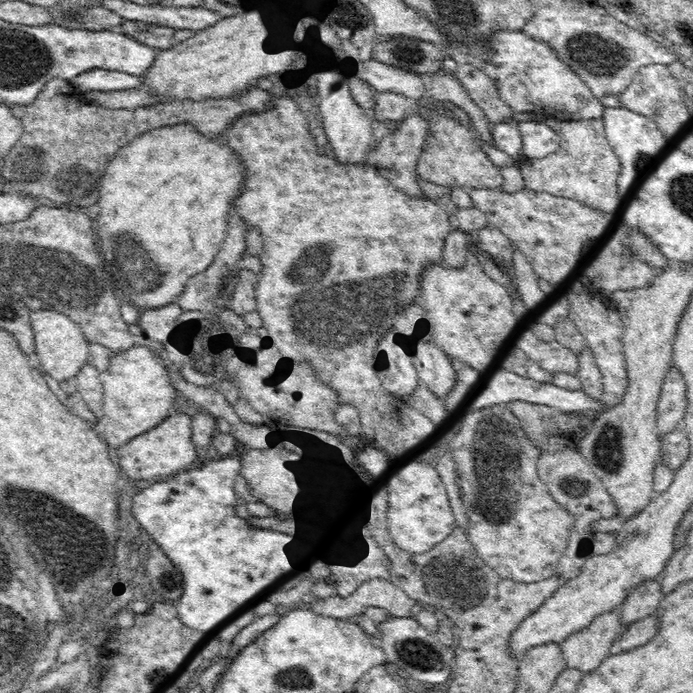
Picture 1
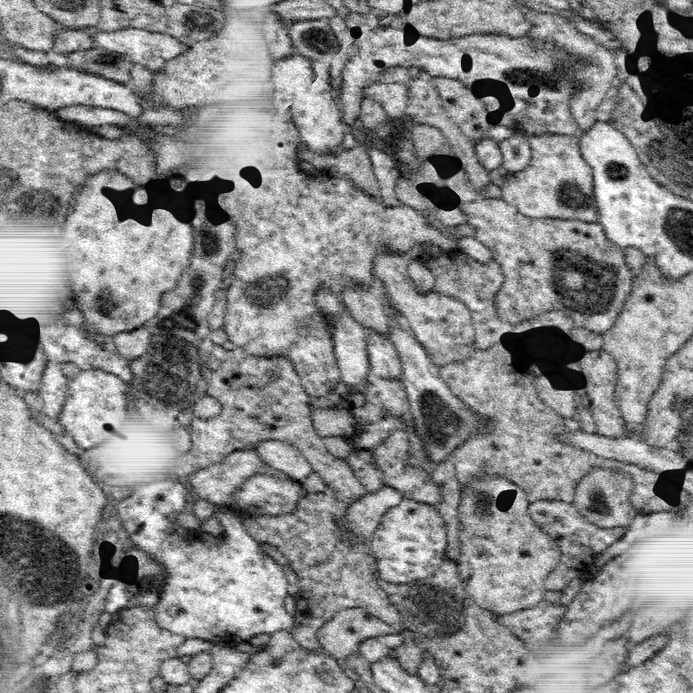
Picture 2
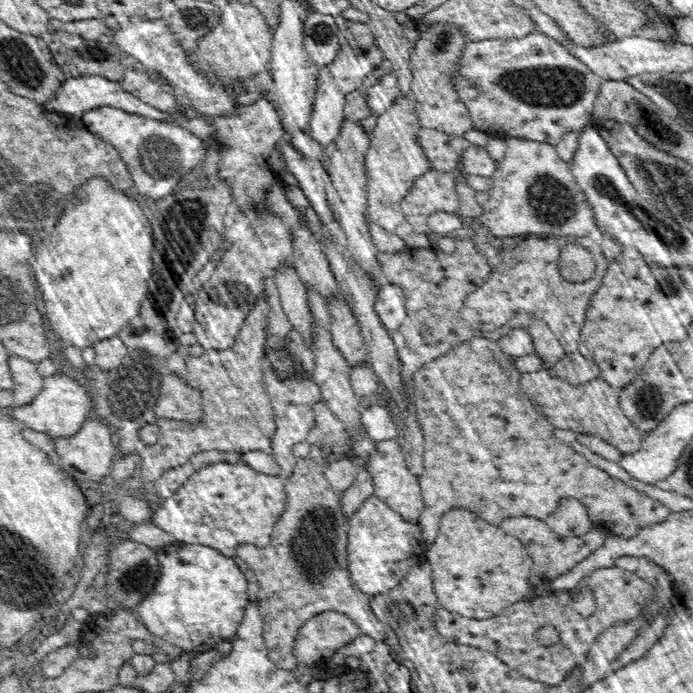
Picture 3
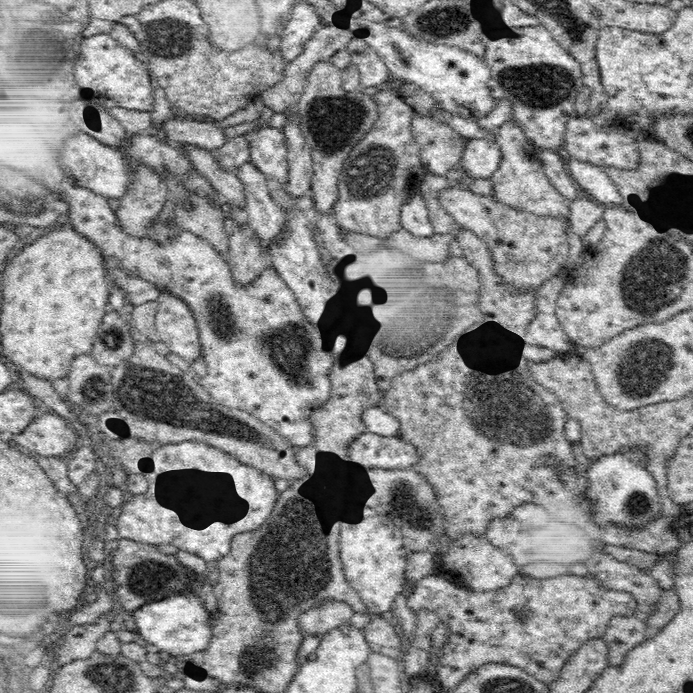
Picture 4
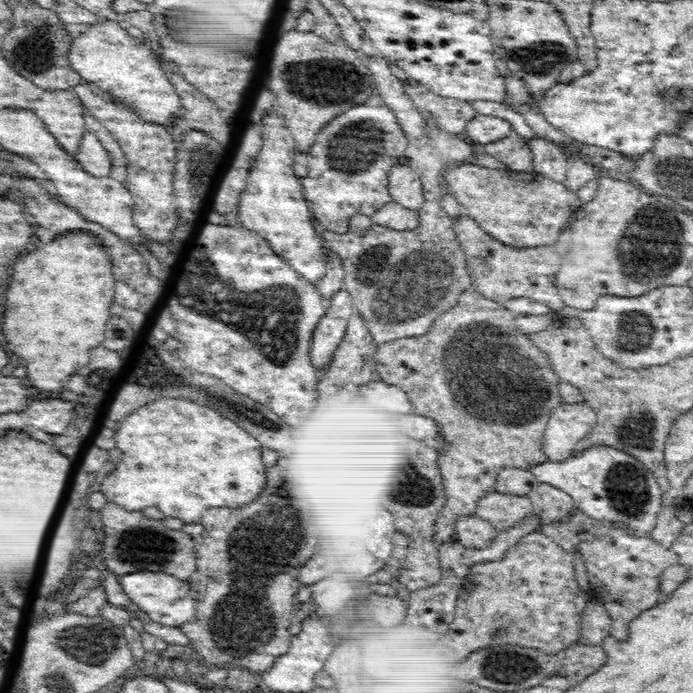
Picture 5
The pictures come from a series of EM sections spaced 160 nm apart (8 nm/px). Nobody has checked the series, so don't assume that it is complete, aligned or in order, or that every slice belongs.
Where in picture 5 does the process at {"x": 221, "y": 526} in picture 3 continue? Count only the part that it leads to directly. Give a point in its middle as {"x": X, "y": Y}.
{"x": 179, "y": 456}

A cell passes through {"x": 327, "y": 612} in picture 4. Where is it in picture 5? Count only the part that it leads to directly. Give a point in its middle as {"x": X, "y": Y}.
{"x": 325, "y": 566}

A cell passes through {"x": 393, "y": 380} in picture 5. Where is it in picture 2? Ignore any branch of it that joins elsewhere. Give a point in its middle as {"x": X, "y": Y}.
{"x": 524, "y": 440}

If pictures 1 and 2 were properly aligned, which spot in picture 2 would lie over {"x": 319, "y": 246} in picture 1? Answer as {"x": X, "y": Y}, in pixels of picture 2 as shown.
{"x": 303, "y": 269}

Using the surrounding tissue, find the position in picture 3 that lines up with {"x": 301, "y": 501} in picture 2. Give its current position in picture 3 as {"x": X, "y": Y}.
{"x": 284, "y": 512}

